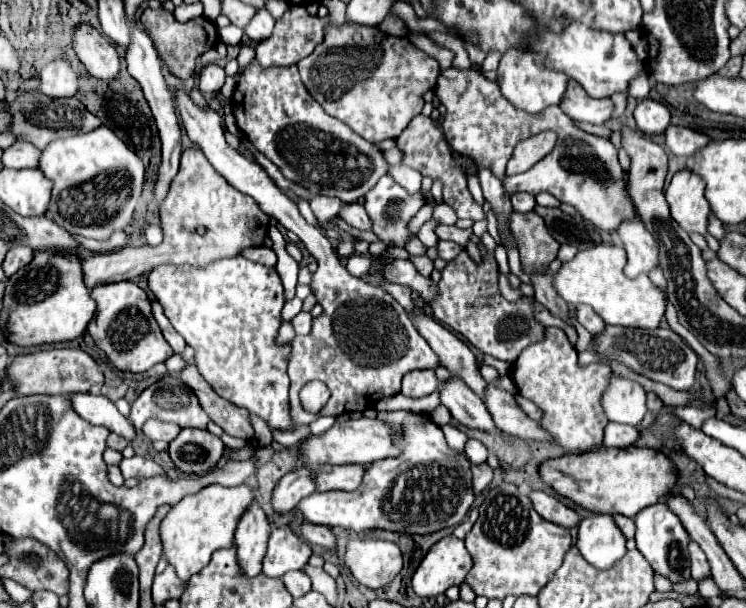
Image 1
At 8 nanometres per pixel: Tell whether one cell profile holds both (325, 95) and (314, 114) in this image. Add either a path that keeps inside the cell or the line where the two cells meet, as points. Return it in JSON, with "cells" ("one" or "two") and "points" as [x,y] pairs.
{"cells":"two","points":[[297,65],[305,88],[323,107],[323,110],[329,116],[334,116],[343,124],[349,126],[355,134],[364,138],[367,142],[374,143]]}

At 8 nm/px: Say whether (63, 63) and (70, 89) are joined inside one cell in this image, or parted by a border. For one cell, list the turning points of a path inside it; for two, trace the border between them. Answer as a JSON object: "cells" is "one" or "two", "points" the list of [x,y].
{"cells":"one","points":[[61,78]]}

